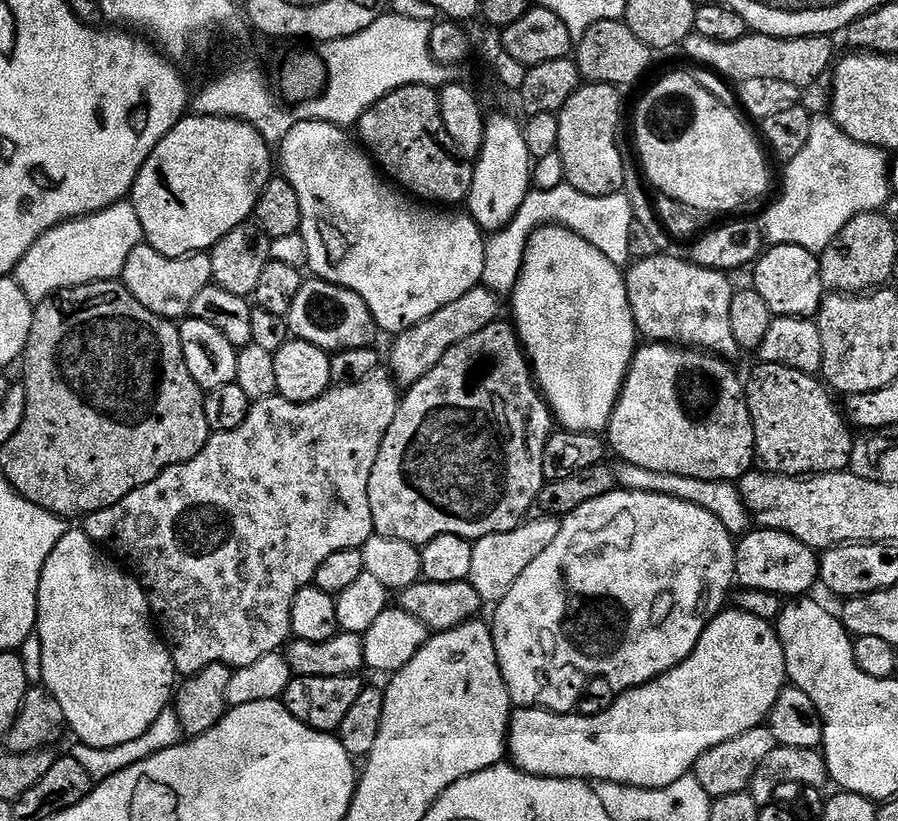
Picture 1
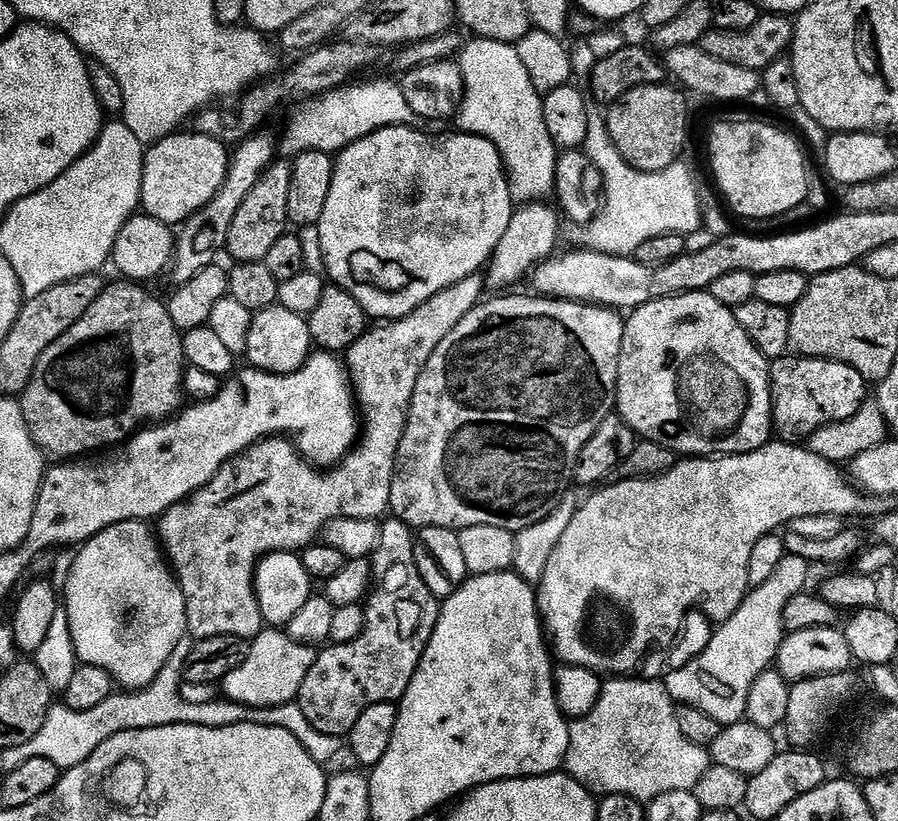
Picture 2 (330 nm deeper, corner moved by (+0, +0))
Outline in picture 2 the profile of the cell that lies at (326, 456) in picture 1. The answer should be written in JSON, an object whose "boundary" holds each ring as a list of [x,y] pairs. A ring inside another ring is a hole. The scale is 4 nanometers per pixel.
{"boundary":[[[346,352],[346,372],[350,377],[351,387],[354,389],[354,400],[358,405],[358,412],[364,415],[364,437],[359,437],[358,443],[352,451],[340,461],[339,464],[321,470],[313,466],[300,455],[295,443],[288,438],[265,438],[259,440],[245,452],[239,452],[232,460],[226,461],[214,474],[214,478],[206,486],[202,486],[198,491],[193,492],[187,500],[173,504],[162,516],[159,517],[160,540],[164,543],[164,548],[168,551],[168,556],[172,559],[171,567],[174,569],[175,579],[180,588],[184,591],[184,605],[188,615],[188,632],[196,635],[196,638],[207,638],[210,636],[242,636],[245,638],[255,638],[265,627],[264,619],[260,613],[260,607],[256,601],[256,589],[254,587],[254,577],[256,575],[257,563],[264,559],[269,552],[294,552],[299,553],[308,547],[323,533],[325,526],[334,519],[343,517],[345,513],[349,517],[357,518],[379,518],[383,512],[389,511],[388,499],[390,498],[390,486],[392,485],[392,475],[396,469],[396,455],[398,446],[402,442],[402,434],[406,430],[408,421],[408,407],[412,405],[412,395],[414,386],[418,386],[418,378],[422,370],[430,362],[429,352]]]}

